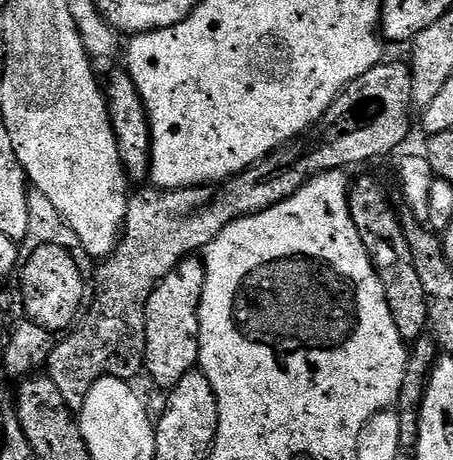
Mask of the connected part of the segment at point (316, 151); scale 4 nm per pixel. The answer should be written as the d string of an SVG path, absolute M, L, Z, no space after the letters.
M381 62L374 66L362 78L350 82L340 92L340 96L324 111L322 119L313 124L303 136L290 144L271 152L263 160L251 164L245 172L240 172L228 180L214 184L199 184L193 188L158 188L140 186L128 197L128 209L120 243L103 261L104 264L94 272L94 295L83 313L84 325L80 329L69 331L50 354L46 365L46 374L58 386L62 398L66 398L69 408L78 414L86 402L86 394L94 382L103 376L113 376L119 380L135 381L135 376L145 371L146 354L146 306L150 294L188 256L203 253L226 226L243 216L253 216L273 208L278 202L290 198L308 180L324 172L349 170L355 164L364 164L367 160L376 160L379 156L388 156L408 136L412 128L412 69L407 63L388 64Z

